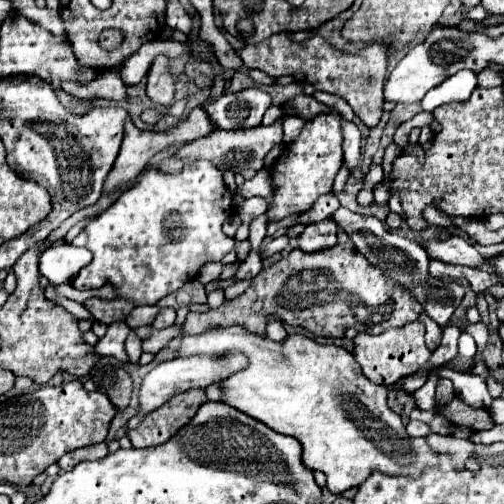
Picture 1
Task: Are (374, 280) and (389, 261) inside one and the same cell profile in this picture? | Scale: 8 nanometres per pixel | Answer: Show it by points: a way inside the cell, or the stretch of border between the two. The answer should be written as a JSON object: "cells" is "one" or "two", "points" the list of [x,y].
{"cells":"two","points":[[361,253],[368,258],[372,265],[379,267],[379,270],[383,270],[387,274],[387,278],[399,283],[399,286],[402,286],[403,289]]}

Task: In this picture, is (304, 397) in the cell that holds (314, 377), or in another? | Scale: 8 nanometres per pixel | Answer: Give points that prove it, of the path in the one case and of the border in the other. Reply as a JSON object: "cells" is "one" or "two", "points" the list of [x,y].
{"cells":"one","points":[[309,387]]}

